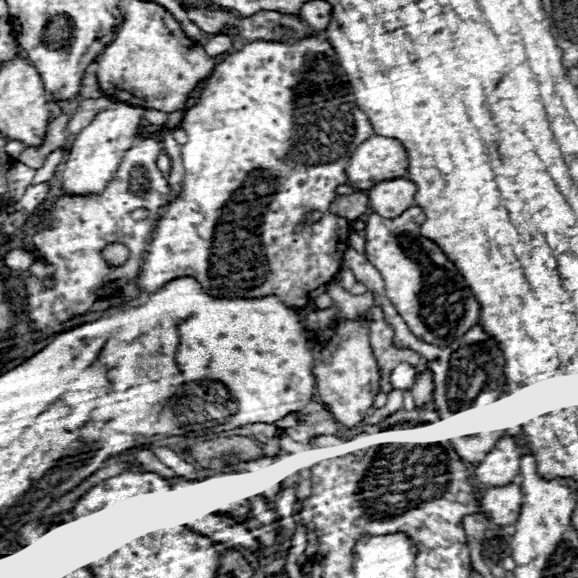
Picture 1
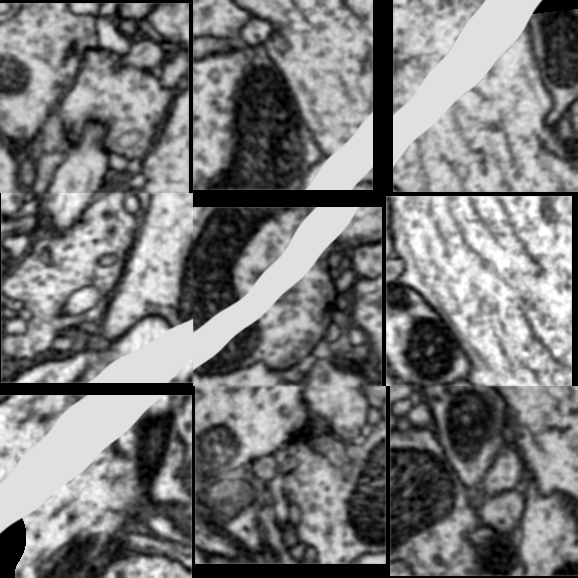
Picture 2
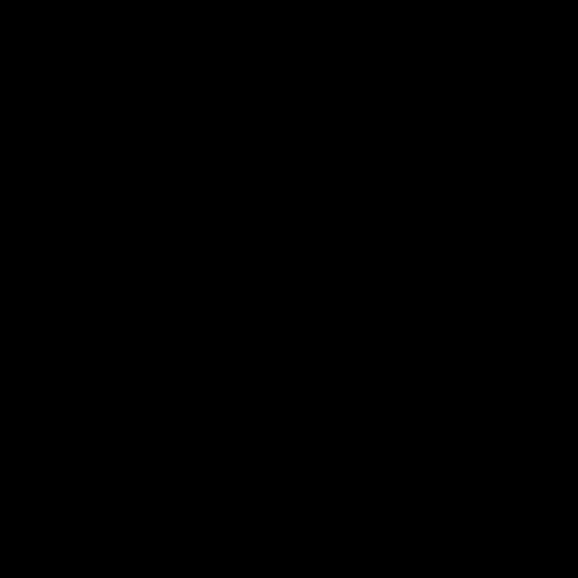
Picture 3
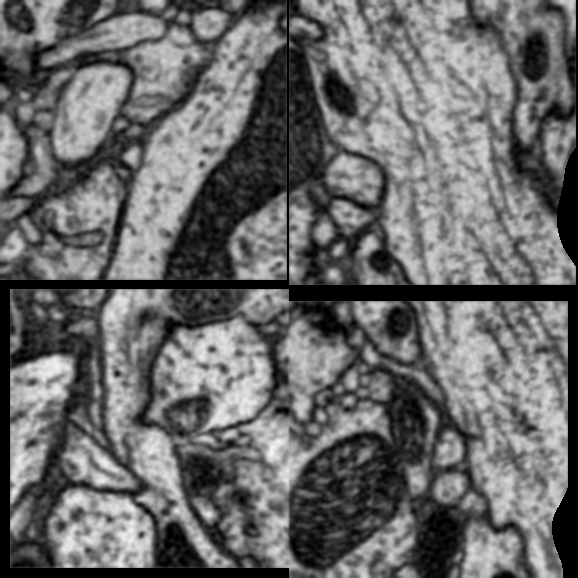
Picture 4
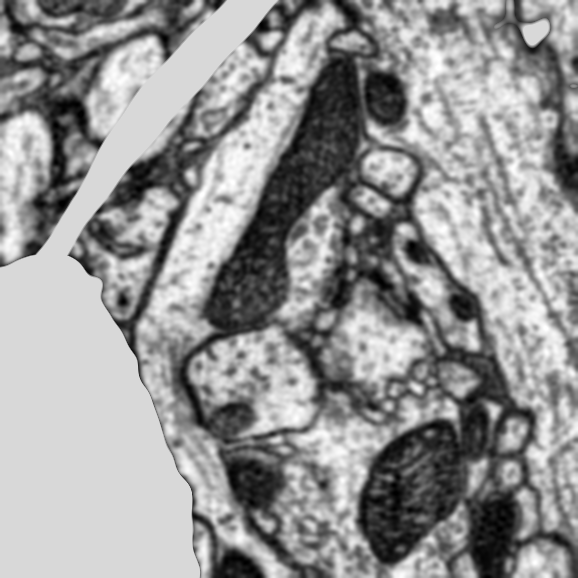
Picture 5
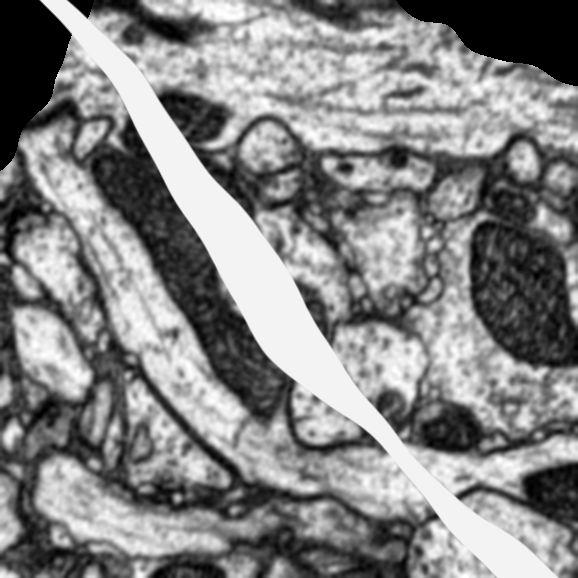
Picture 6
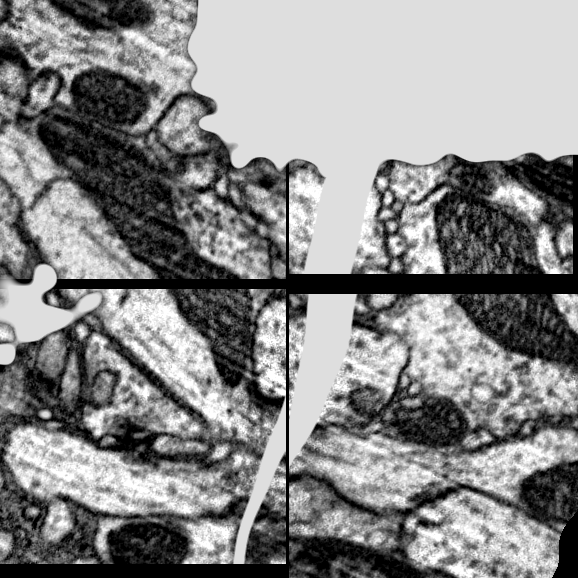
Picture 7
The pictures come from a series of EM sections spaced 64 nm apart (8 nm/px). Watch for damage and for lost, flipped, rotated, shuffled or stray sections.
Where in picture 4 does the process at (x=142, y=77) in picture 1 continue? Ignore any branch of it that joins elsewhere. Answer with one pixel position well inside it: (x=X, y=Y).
(x=165, y=69)

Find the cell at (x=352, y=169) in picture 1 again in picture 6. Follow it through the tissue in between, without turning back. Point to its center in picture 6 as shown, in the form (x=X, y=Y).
(x=267, y=146)

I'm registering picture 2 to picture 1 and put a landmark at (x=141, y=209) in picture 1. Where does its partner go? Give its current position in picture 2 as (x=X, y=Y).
(x=112, y=254)

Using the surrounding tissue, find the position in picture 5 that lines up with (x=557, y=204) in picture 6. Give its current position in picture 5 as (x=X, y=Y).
(x=491, y=478)

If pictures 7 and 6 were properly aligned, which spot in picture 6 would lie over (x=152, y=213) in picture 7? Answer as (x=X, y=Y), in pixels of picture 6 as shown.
(x=193, y=260)

